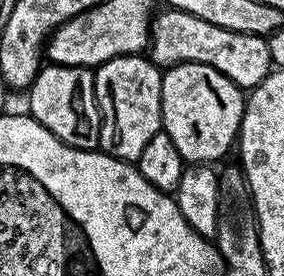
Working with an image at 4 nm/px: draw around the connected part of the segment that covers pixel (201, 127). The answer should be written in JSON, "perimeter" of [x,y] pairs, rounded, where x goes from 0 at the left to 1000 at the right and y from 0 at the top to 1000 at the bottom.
{"perimeter":[[[630,225],[620,239],[588,243],[570,268],[570,333],[563,337],[563,438],[570,446],[574,482],[599,493],[599,507],[613,507],[627,551],[648,569],[651,591],[662,594],[761,594],[761,583],[799,551],[803,540],[820,540],[824,518],[835,511],[845,478],[845,438],[859,417],[859,377],[866,341],[849,315],[831,312],[796,275],[782,275],[782,261],[768,261],[754,246],[739,246],[725,232],[697,232],[694,225]]]}

